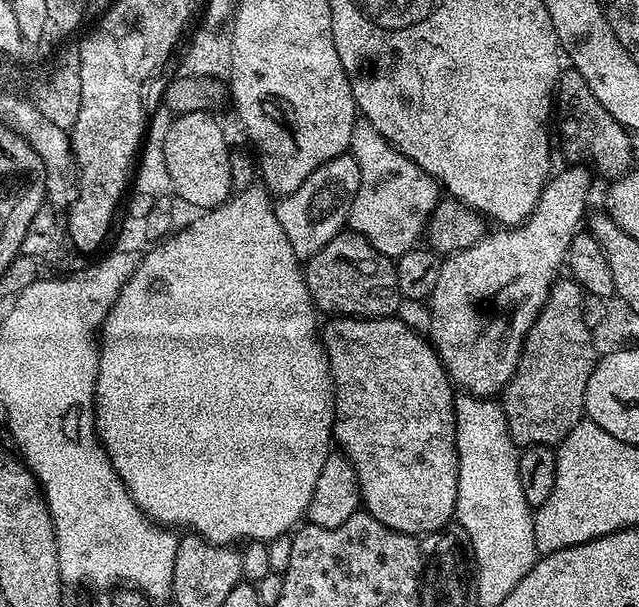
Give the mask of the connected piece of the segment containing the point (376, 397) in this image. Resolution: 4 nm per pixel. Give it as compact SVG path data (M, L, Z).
M332 317L327 320L328 324L323 324L322 338L324 340L324 352L328 355L330 361L330 369L332 370L332 384L336 390L336 422L332 425L332 433L334 443L337 448L352 462L354 473L358 477L358 485L360 486L360 501L363 510L369 515L373 515L379 523L386 525L392 531L401 531L403 535L428 535L431 531L441 531L443 527L449 526L453 522L456 514L456 498L458 497L458 449L456 448L456 405L454 402L454 384L448 378L448 370L444 367L444 362L440 360L436 353L436 348L421 332L415 331L413 327L408 327L401 319L389 317L386 319L345 319L343 317Z

